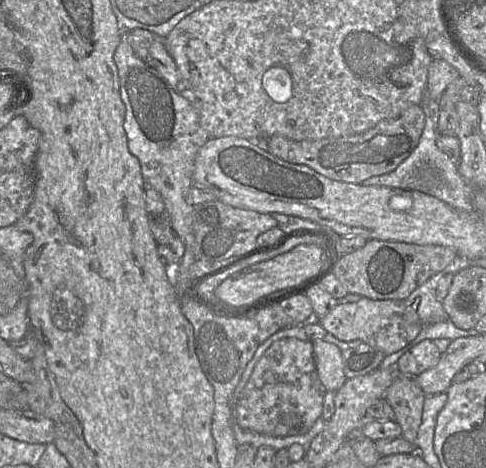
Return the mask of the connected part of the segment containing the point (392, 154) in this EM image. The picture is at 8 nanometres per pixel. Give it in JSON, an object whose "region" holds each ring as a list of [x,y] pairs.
{"region":[[[414,105],[396,118],[380,121],[373,128],[354,135],[318,140],[294,141],[282,135],[274,135],[267,140],[268,152],[274,156],[300,165],[307,165],[317,173],[336,181],[362,184],[366,179],[393,172],[418,146],[426,124],[426,115],[421,105]]]}

